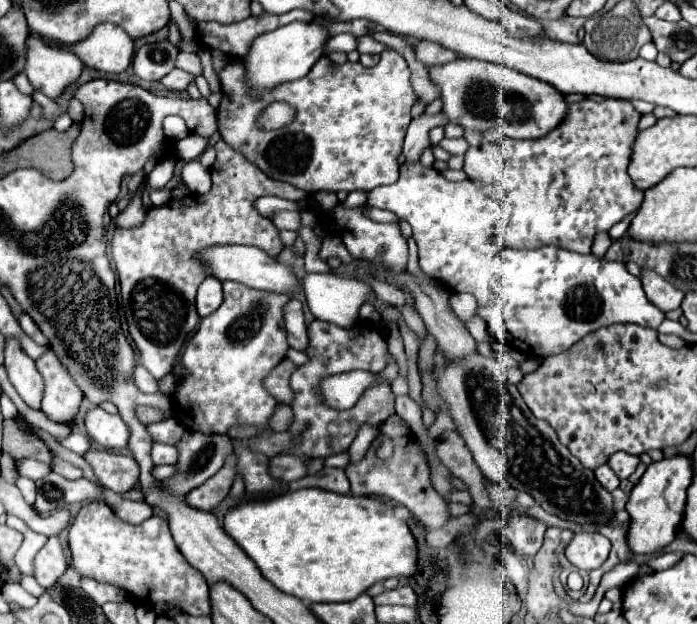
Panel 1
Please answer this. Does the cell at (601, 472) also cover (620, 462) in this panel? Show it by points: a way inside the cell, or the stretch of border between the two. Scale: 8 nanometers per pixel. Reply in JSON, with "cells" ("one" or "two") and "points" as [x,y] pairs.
{"cells":"two","points":[[608,463],[610,465],[610,468],[614,470],[614,472],[618,475],[618,478],[621,481]]}

